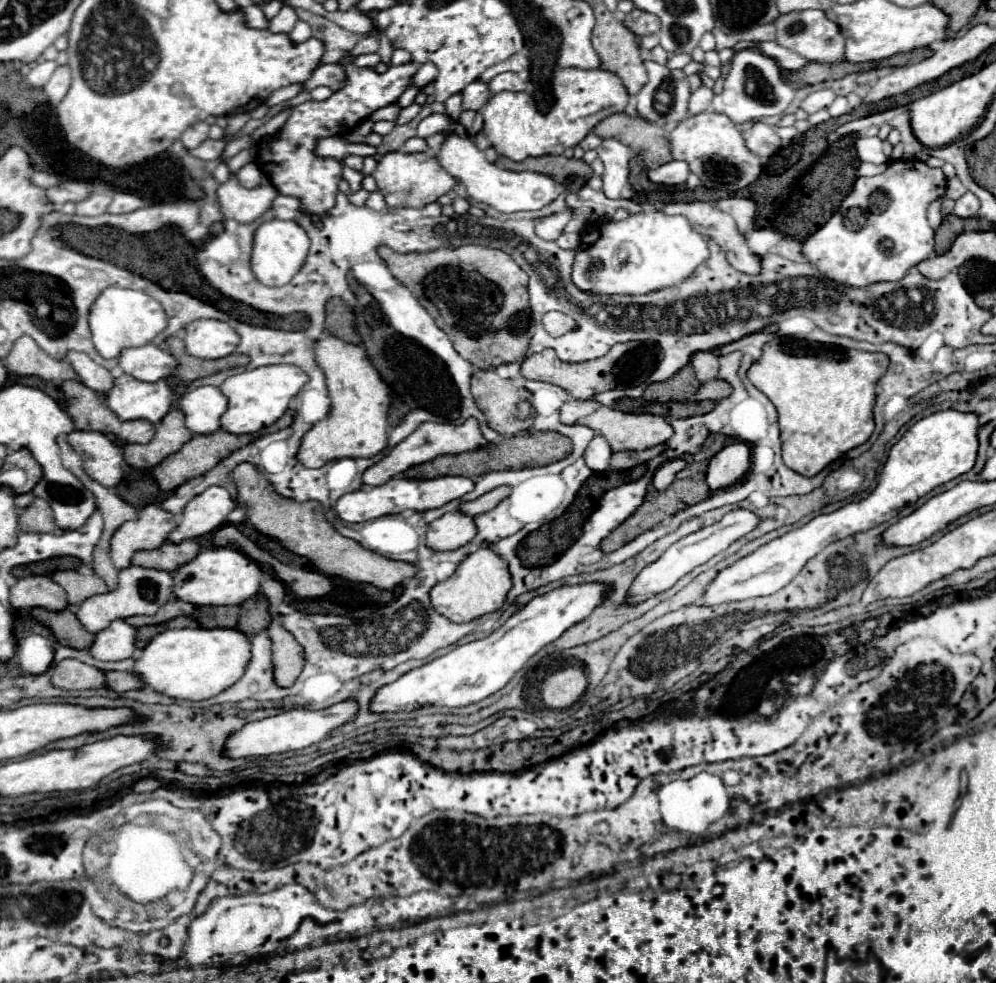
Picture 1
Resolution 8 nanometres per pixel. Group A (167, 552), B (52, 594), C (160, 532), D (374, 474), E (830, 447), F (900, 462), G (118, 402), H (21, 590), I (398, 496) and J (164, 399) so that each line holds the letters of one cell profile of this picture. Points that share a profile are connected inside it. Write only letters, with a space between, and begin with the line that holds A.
A
B H
C
D
E
F
G J
I

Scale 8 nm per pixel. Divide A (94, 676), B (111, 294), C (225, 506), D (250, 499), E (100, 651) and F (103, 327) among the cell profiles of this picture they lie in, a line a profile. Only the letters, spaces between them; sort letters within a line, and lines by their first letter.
A
B F
C
D
E

